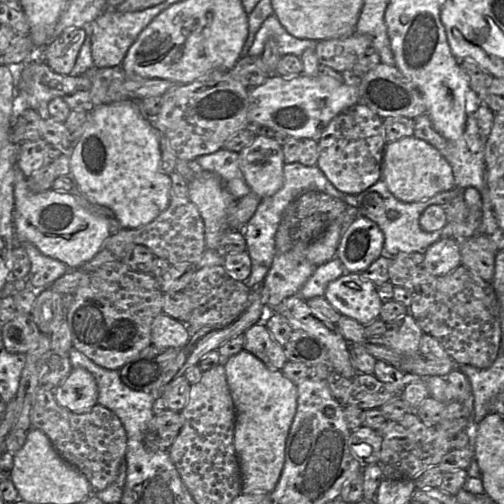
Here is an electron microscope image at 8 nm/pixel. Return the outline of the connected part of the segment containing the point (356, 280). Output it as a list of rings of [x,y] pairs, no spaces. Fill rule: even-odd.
[[[345,272],[331,281],[326,287],[324,297],[341,315],[362,325],[380,317],[383,303],[377,294],[377,286],[362,279],[359,273]]]

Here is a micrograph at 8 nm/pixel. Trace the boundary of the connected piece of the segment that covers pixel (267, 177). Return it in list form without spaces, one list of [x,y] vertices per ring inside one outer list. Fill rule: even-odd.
[[[258,136],[239,153],[239,167],[251,192],[261,199],[274,195],[283,185],[283,153],[282,147],[273,139]]]

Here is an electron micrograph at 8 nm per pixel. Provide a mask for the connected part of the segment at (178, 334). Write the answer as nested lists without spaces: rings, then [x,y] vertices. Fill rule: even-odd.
[[[160,313],[152,322],[151,342],[157,348],[181,348],[184,347],[191,336],[187,324]]]

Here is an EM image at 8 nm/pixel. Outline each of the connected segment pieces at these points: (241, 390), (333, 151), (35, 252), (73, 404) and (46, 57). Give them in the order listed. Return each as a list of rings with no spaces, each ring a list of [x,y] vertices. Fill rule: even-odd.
[[[244,349],[223,364],[235,408],[233,445],[241,472],[241,494],[270,494],[284,466],[286,441],[297,408],[297,385]]]
[[[358,102],[334,117],[318,140],[316,166],[336,189],[344,194],[358,194],[381,179],[381,163],[387,144],[382,118]]]
[[[17,239],[29,256],[31,269],[27,277],[30,288],[42,291],[50,287],[57,279],[64,276],[70,269],[63,262],[42,254],[36,246],[27,241]]]
[[[72,368],[70,375],[54,393],[57,403],[74,413],[90,411],[98,399],[96,380],[84,368]]]
[[[68,28],[55,40],[41,48],[41,60],[45,61],[54,72],[69,75],[85,39],[84,28]]]

